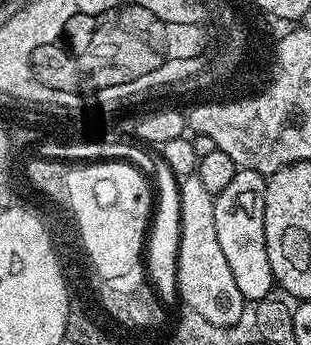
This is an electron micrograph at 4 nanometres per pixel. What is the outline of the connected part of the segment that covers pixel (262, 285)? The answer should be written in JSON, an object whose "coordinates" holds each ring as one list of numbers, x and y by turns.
{"coordinates":[[238,169,232,176,228,188,214,199,216,216,216,240,224,251,224,260,232,268,236,288,240,288,247,302,258,302,271,297,275,289,274,273,268,264,268,248,264,236,264,196,266,195,267,175,255,170]]}

